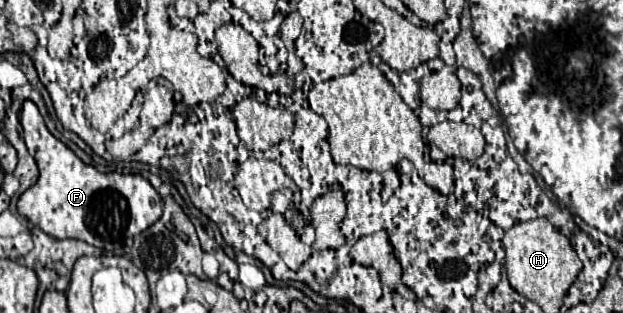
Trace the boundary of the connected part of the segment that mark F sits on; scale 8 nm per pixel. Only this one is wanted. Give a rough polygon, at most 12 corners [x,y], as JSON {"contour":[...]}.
{"contour":[[20,112],[40,178],[18,212],[56,240],[124,254],[162,216],[140,174],[102,174]]}

